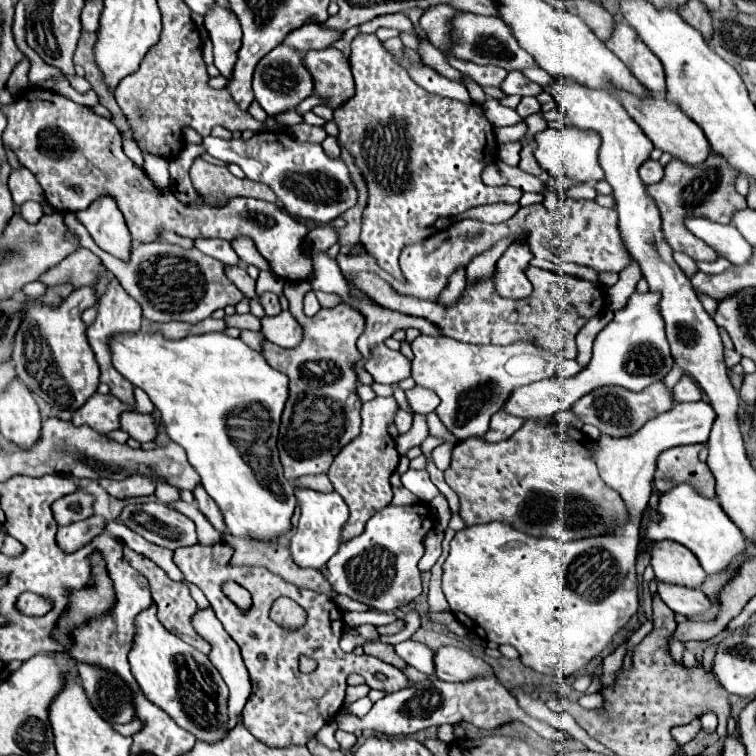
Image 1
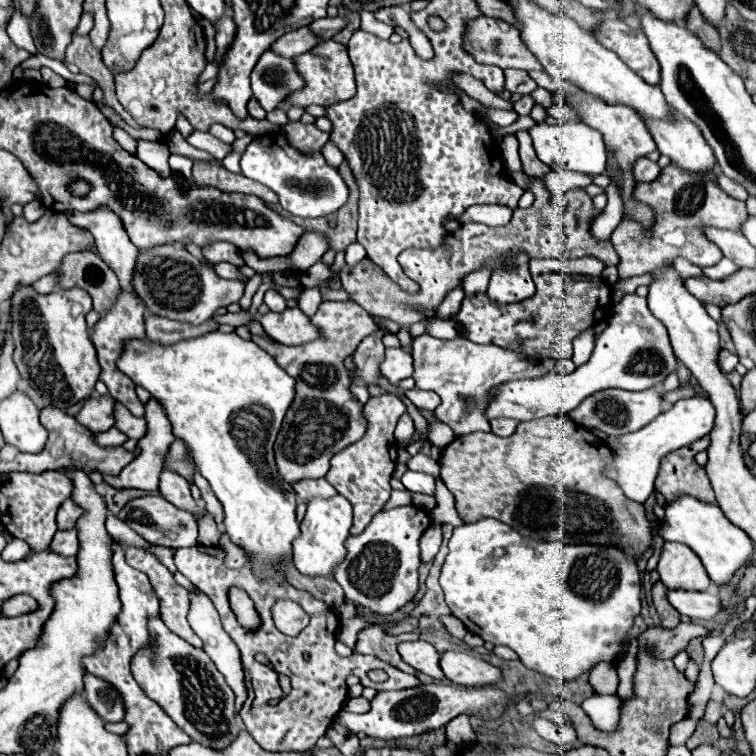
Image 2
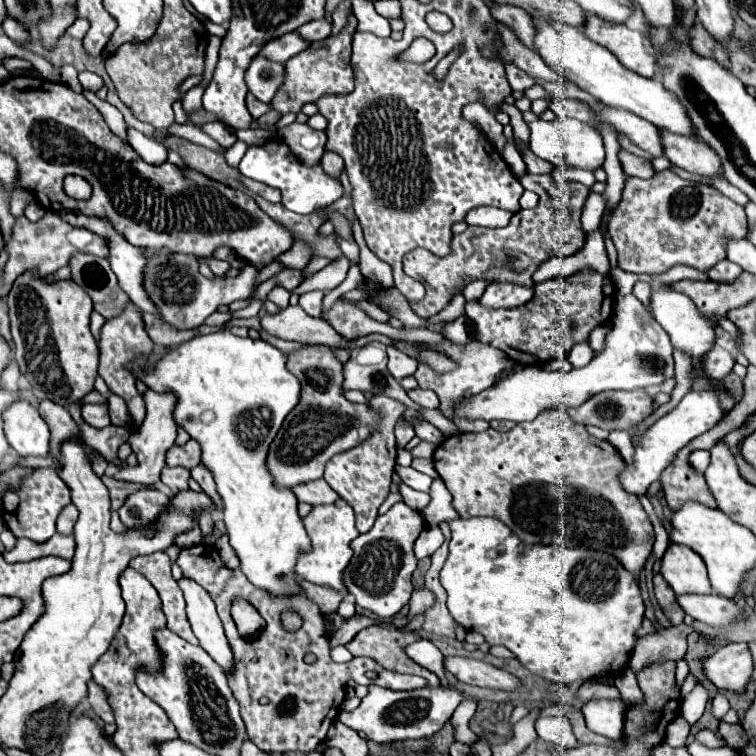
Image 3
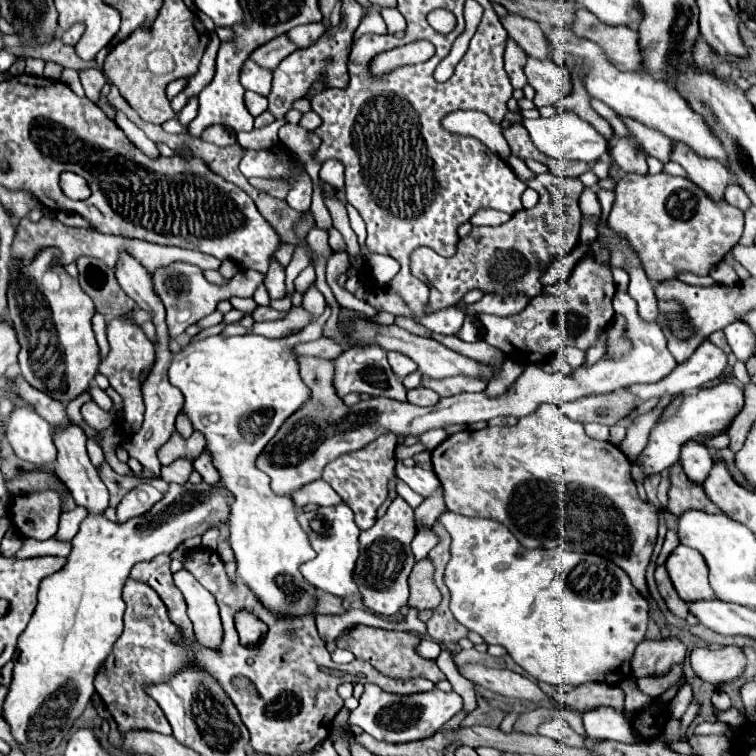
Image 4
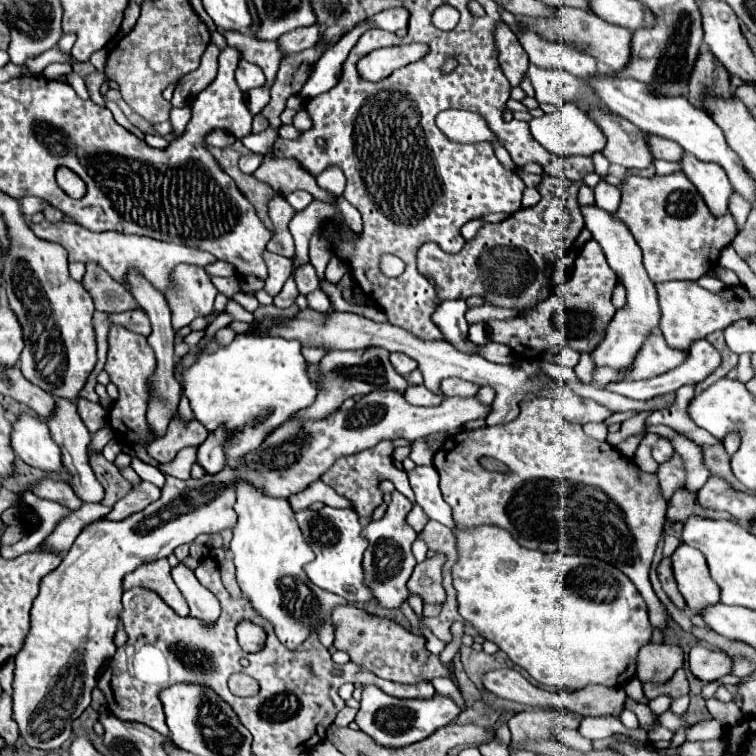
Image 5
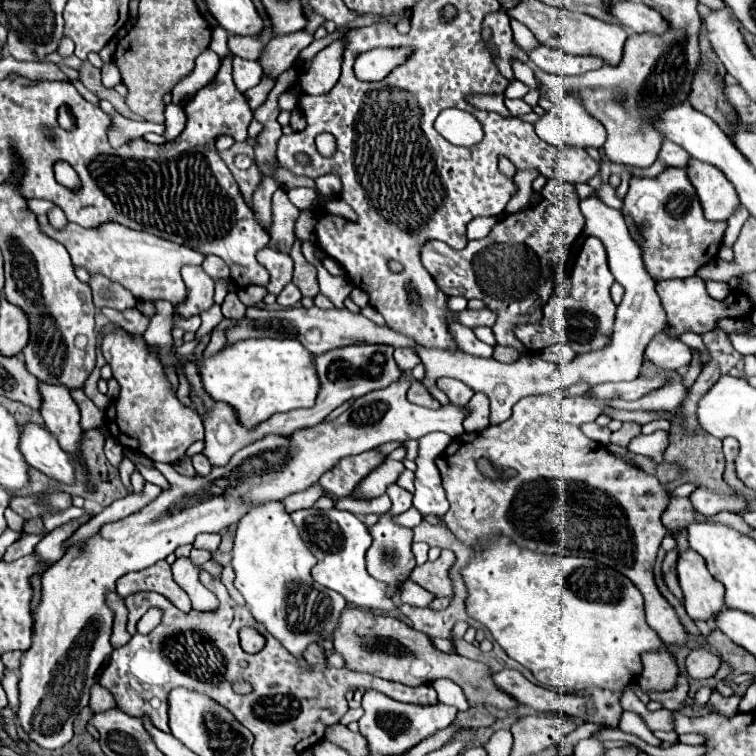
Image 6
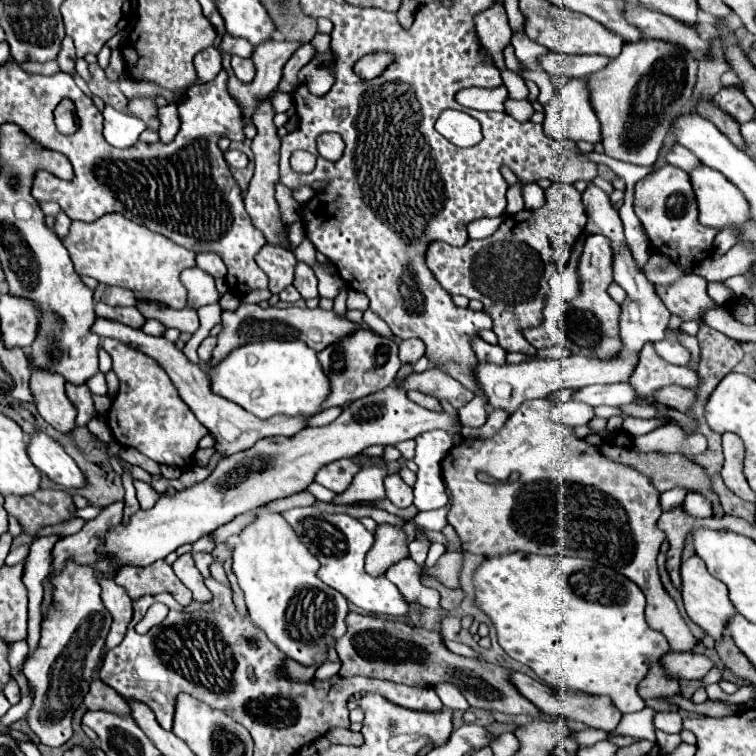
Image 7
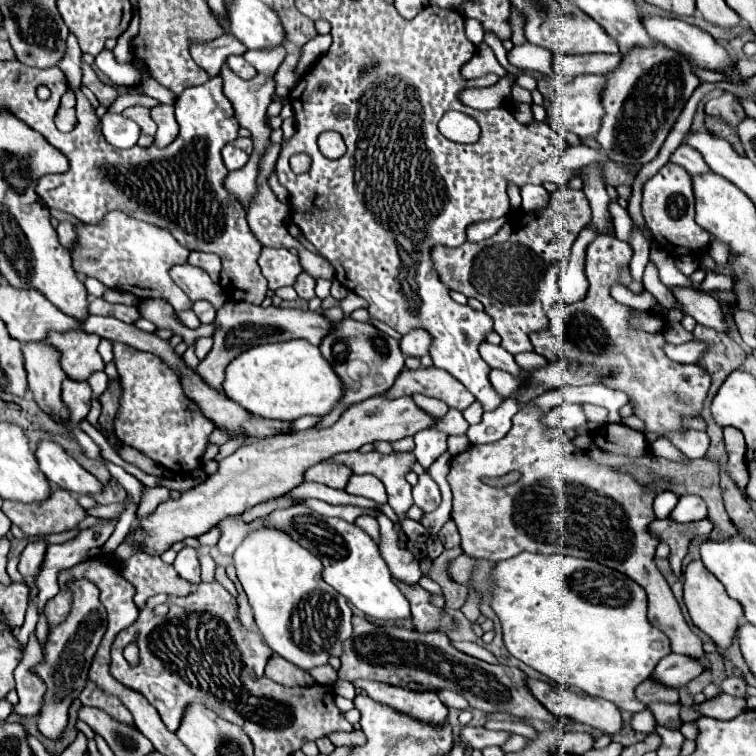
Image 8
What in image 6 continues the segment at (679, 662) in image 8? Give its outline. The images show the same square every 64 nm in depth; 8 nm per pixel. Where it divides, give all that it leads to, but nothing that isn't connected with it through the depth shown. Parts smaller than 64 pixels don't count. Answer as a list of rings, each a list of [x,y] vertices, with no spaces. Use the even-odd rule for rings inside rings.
[[[694,648],[686,658],[688,676],[696,678],[696,680],[708,680],[708,678],[716,676],[720,664],[722,664],[722,658],[708,652],[706,648]]]

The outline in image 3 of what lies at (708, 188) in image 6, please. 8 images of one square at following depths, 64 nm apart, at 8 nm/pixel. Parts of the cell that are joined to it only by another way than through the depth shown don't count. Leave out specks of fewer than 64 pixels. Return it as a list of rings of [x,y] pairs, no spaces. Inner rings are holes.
[[[660,130],[660,138],[662,138],[664,156],[668,156],[672,166],[684,168],[704,178],[722,174],[720,158],[694,132],[682,136],[682,134],[672,134],[668,130]]]

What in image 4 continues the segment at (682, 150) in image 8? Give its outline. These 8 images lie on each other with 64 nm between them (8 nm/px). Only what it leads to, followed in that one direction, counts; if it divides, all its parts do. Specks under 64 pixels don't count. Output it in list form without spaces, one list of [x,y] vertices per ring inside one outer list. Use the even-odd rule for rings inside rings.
[[[620,116],[620,120],[626,124],[630,134],[638,140],[638,144],[642,146],[648,156],[653,156],[664,163],[670,161],[672,140],[668,140],[662,132],[648,128],[644,124],[636,126],[636,120],[632,120],[628,116]]]

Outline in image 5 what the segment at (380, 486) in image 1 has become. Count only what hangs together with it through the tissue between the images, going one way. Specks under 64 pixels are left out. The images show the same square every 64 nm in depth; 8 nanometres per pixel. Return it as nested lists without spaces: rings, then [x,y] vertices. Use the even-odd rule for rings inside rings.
[[[382,440],[380,444],[376,444],[374,448],[368,448],[368,450],[362,450],[358,454],[350,454],[350,456],[342,456],[338,458],[332,468],[328,468],[328,472],[322,474],[322,482],[326,482],[328,486],[332,486],[340,496],[344,496],[346,500],[352,502],[352,508],[356,510],[356,514],[362,518],[362,520],[370,520],[372,518],[372,512],[378,508],[382,503],[379,501],[379,488],[378,482],[382,480],[392,480],[394,484],[404,484],[406,486],[406,498],[410,502],[416,502],[414,500],[414,492],[408,484],[408,478],[404,472],[400,472],[398,468],[394,468],[394,460],[392,460],[391,454],[394,451],[394,444],[390,440]]]

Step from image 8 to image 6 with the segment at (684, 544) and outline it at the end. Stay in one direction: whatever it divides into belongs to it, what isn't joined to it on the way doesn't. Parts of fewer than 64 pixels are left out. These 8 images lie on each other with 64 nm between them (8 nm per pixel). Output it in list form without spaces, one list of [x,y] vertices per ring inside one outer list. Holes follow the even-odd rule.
[[[674,496],[670,498],[670,504],[666,508],[666,512],[662,514],[662,522],[668,530],[678,530],[678,528],[686,528],[688,524],[692,524],[692,520],[696,522],[720,522],[720,514],[714,514],[714,516],[702,516],[698,514],[692,504],[690,504],[690,498],[684,496]],[[672,550],[672,552],[666,554],[666,558],[664,558],[664,562],[662,562],[662,576],[664,576],[664,582],[666,582],[668,590],[682,602],[682,590],[680,590],[680,586],[678,586],[676,566],[674,566],[674,564],[676,564],[676,556],[678,556],[676,550]]]

